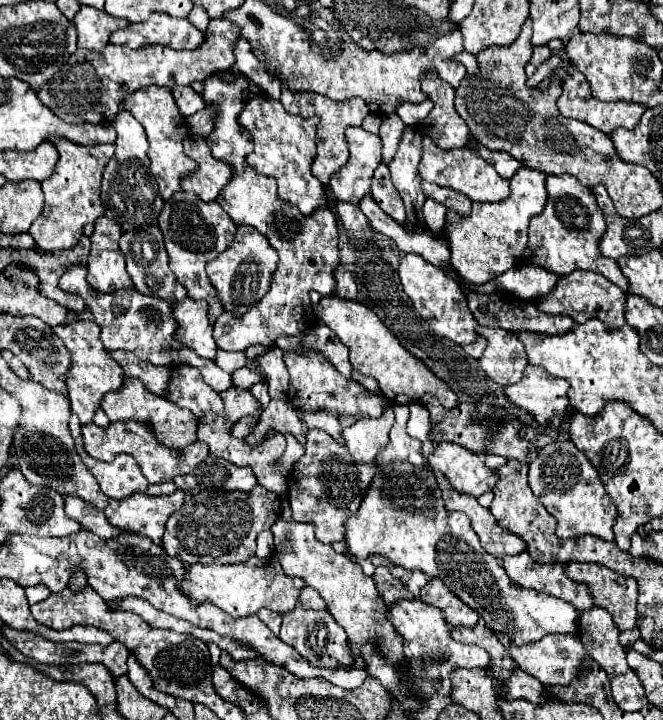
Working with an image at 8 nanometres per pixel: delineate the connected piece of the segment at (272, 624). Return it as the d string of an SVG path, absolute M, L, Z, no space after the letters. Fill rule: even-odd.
M260 609L256 615L260 617L260 621L262 621L274 635L278 635L280 623L282 623L282 617L280 617L278 613L272 613L272 611L268 611L268 609Z

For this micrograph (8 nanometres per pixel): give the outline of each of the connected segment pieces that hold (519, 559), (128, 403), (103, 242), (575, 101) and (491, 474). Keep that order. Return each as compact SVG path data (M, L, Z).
M526 551L520 555L508 555L502 557L502 567L510 581L516 587L536 589L542 593L548 593L552 597L558 597L562 601L568 601L576 605L576 609L582 613L586 609L592 609L592 595L590 589L582 583L576 583L566 577L562 563L558 565L538 565L530 559Z
M124 377L124 385L118 391L110 391L102 399L102 409L108 415L110 421L120 421L120 419L130 419L136 417L140 421L148 421L152 425L152 431L156 437L166 445L166 447L176 447L184 449L196 441L196 427L198 427L198 417L192 415L192 411L178 407L176 403L150 393L144 385L140 385L138 379Z
M100 217L94 223L94 233L90 237L92 249L88 257L88 283L100 293L112 293L118 289L132 289L132 279L126 273L124 255L118 249L120 227Z
M554 57L554 61L558 61L558 63L554 63L554 67L564 67L564 69L566 69L566 77L564 77L564 81L562 81L564 93L562 93L562 97L558 99L558 109L560 109L560 113L562 113L564 117L584 121L584 123L588 123L588 125L600 129L600 131L606 133L606 135L610 135L612 129L616 129L616 127L632 129L632 127L640 121L642 113L646 111L642 105L632 105L632 103L624 103L624 101L616 101L616 103L602 103L602 101L596 101L596 99L590 95L590 89L588 89L586 79L582 77L580 71L576 71L576 67L574 67L572 63L568 63L566 59L560 59L560 57L558 57L558 59Z
M456 443L436 445L428 463L432 469L442 471L458 493L468 493L472 497L492 491L498 481L498 469L486 467L478 455Z

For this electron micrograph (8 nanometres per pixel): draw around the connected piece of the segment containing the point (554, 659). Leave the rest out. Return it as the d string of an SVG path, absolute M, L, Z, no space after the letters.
M546 635L538 643L530 643L530 645L524 645L524 647L518 647L518 645L510 643L510 655L520 665L522 671L530 673L540 683L550 685L550 687L554 687L554 685L560 685L560 687L570 685L572 679L578 677L586 669L584 659L592 659L588 655L588 651L584 649L578 635Z

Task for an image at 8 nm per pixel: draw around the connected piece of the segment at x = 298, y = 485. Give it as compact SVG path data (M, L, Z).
M310 429L306 433L306 453L296 461L288 475L288 493L292 519L316 527L316 537L322 543L336 543L344 539L344 521L354 515L368 491L372 477L384 463L356 463L350 459L346 447L340 447L326 431Z

